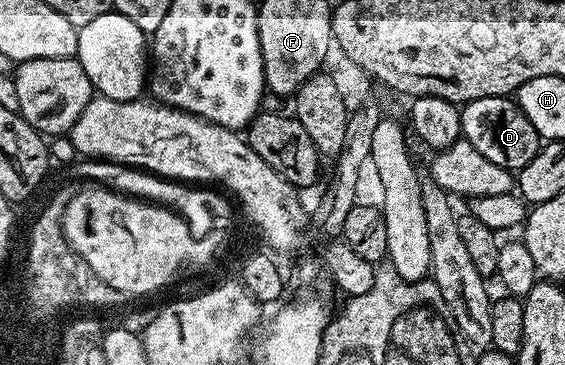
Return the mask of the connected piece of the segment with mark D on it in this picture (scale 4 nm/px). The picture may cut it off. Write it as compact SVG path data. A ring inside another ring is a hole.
M492 96L472 100L461 108L461 133L475 150L497 166L512 172L527 166L541 149L542 139L512 97Z

